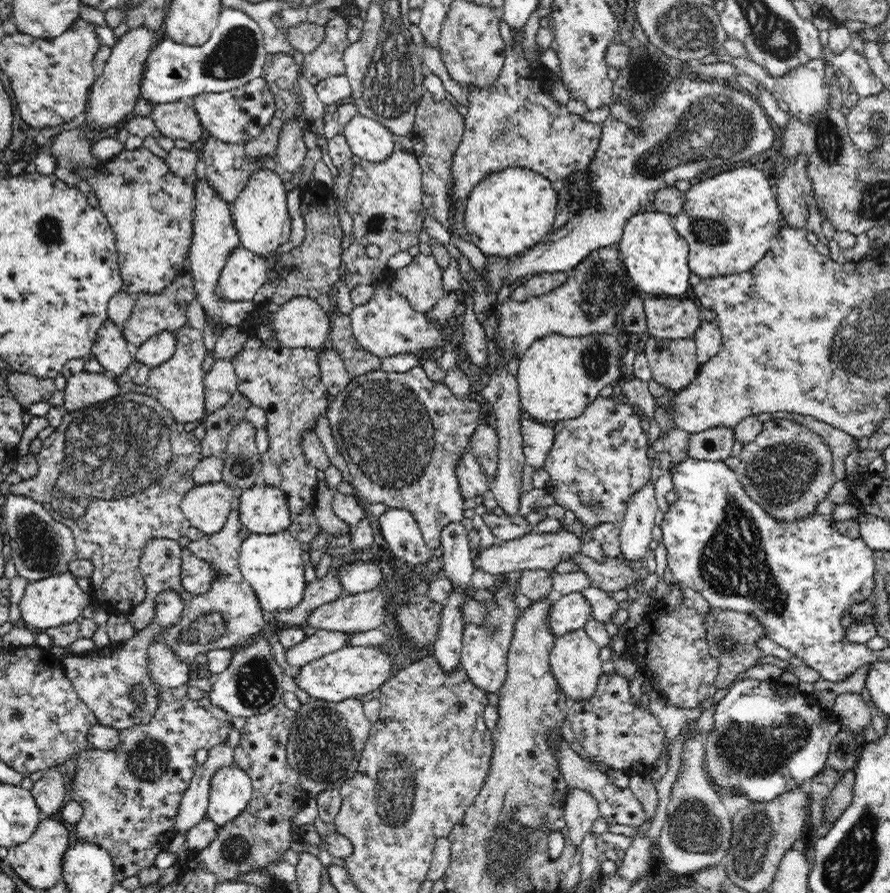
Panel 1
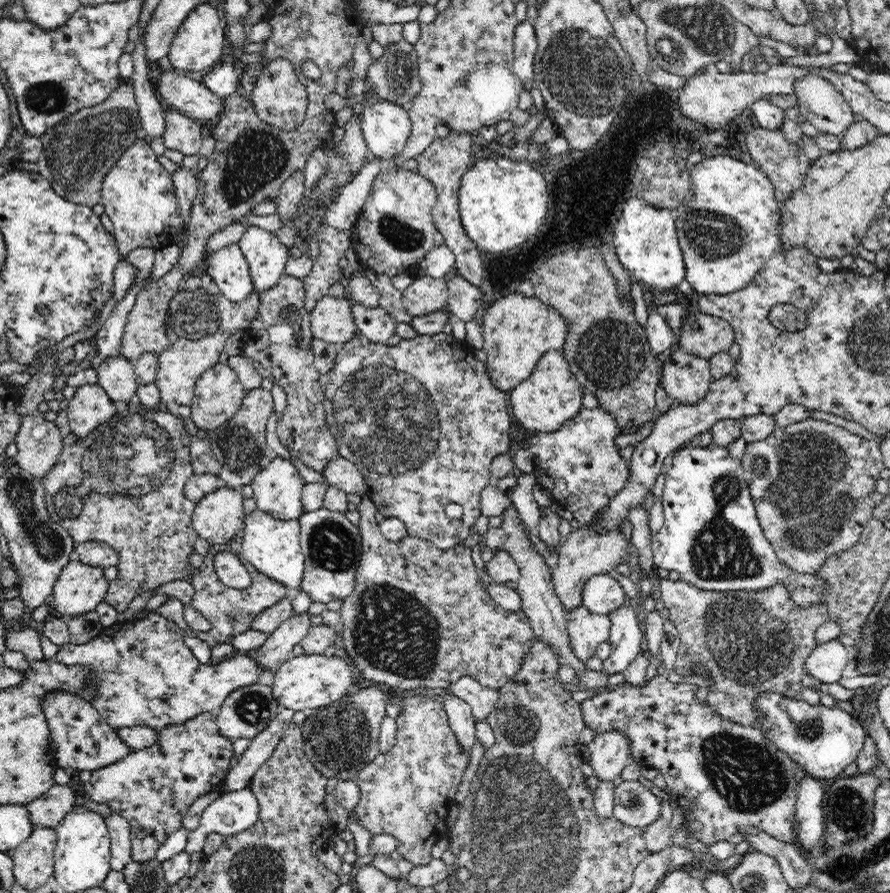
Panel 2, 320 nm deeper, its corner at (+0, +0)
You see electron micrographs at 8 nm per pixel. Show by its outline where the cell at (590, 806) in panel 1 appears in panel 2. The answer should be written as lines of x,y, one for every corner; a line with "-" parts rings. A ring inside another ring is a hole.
619,729
604,730
587,743
590,749
590,766
595,776
602,780
614,780
634,760
631,755
631,740

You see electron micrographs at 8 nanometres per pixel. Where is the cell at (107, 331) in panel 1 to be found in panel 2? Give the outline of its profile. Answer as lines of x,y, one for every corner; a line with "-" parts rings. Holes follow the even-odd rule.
124,356
108,357
97,368
98,384
106,394
116,402
131,404
133,396
137,394
137,378
133,363

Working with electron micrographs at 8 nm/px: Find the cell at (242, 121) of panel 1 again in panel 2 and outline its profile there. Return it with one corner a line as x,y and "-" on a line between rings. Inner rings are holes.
174,68
166,69
157,78
158,92
176,111
187,117
210,120
222,112
222,100
215,96
203,83
178,73

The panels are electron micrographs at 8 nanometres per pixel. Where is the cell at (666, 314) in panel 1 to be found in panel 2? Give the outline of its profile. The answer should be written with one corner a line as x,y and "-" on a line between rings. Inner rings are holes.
702,311
686,316
678,332
678,345
694,356
709,360
719,352
729,352
735,342
732,325
717,316

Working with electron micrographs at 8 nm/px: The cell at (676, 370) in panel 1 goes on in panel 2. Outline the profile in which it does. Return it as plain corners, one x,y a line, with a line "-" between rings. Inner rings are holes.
674,349
662,357
661,384
678,404
693,405
705,398
711,385
708,360

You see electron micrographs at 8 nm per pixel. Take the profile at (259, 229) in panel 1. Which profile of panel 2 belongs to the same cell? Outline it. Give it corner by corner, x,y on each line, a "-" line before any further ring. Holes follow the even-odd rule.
252,226
239,247
245,254
252,279
252,292
258,294
273,289
285,274
290,250
270,231

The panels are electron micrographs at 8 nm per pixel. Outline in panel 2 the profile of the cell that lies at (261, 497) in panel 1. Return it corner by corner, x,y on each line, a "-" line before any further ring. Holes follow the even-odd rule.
272,457
270,465
251,483
258,509
282,520
298,519
305,514
301,504
305,482
290,460

